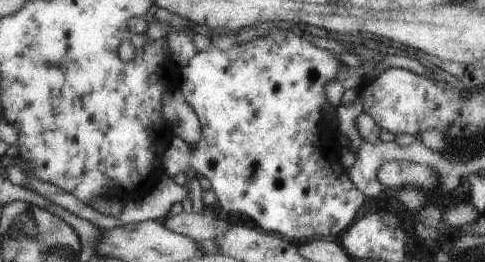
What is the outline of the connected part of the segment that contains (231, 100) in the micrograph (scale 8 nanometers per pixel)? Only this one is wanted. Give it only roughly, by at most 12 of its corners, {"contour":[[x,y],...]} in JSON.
{"contour":[[290,29],[180,68],[194,148],[162,154],[264,232],[333,238],[364,194]]}

